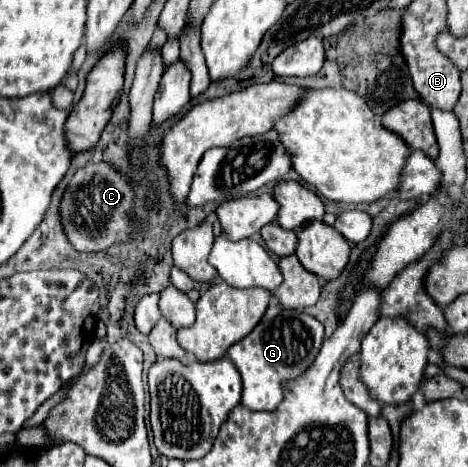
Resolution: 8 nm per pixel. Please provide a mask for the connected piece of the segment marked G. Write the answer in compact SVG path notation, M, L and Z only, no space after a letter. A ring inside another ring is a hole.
M273 303L259 325L241 341L229 347L227 355L235 363L243 379L243 397L241 403L253 411L273 411L285 395L285 381L297 379L301 373L313 365L323 343L323 323L315 317L283 309Z

